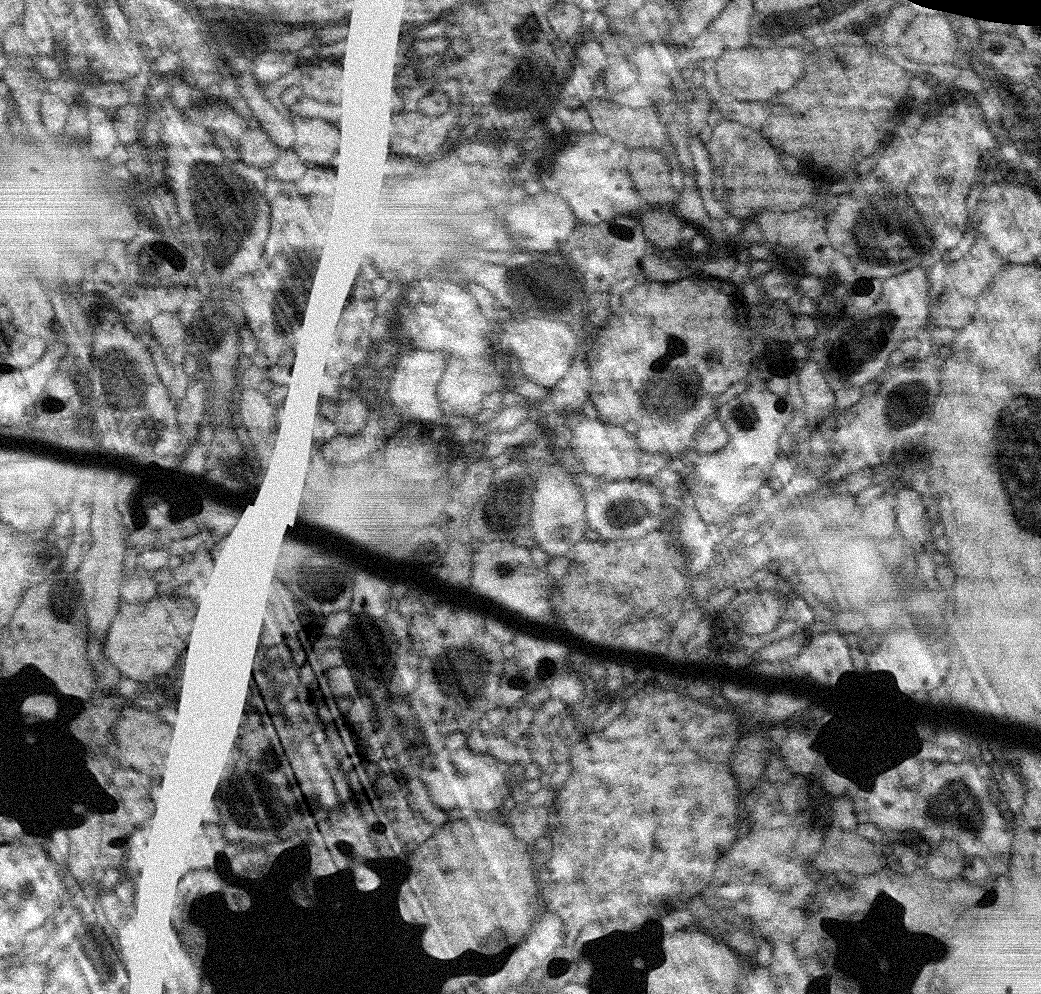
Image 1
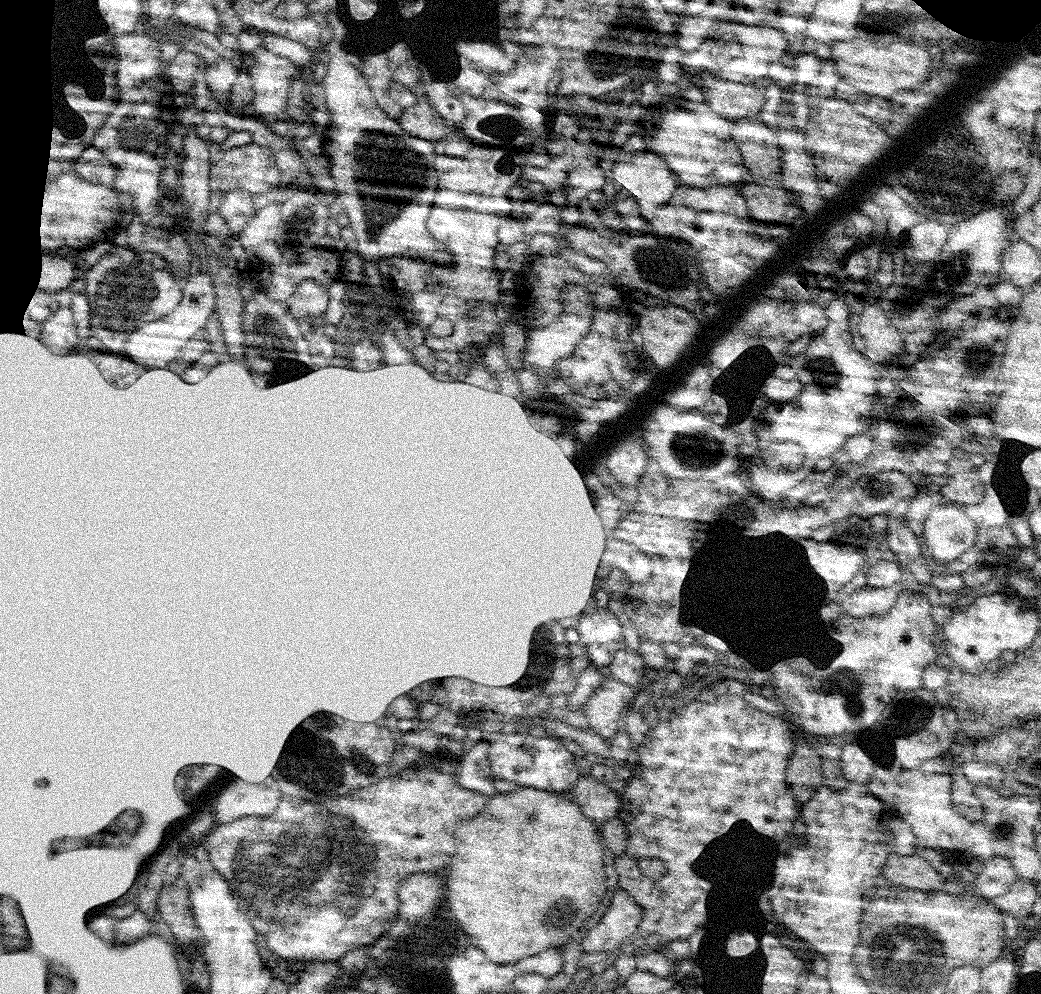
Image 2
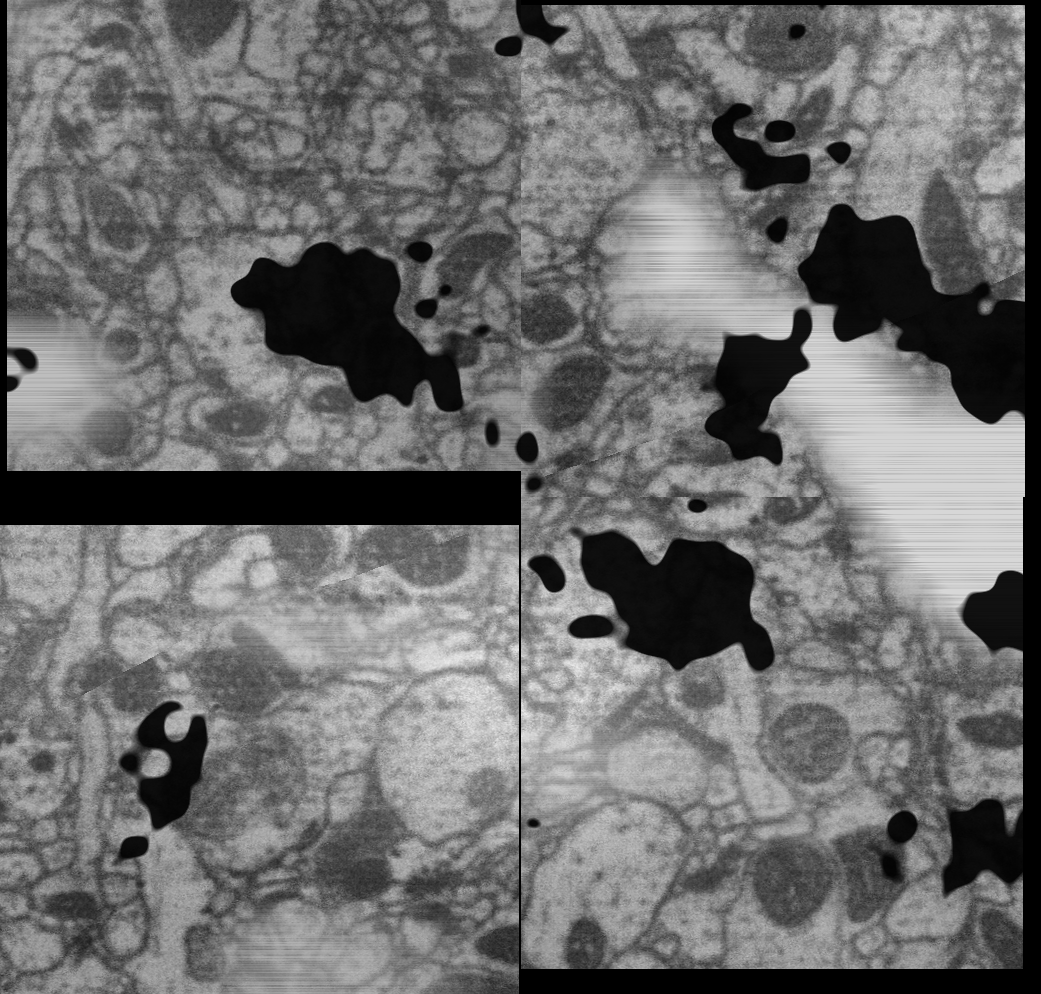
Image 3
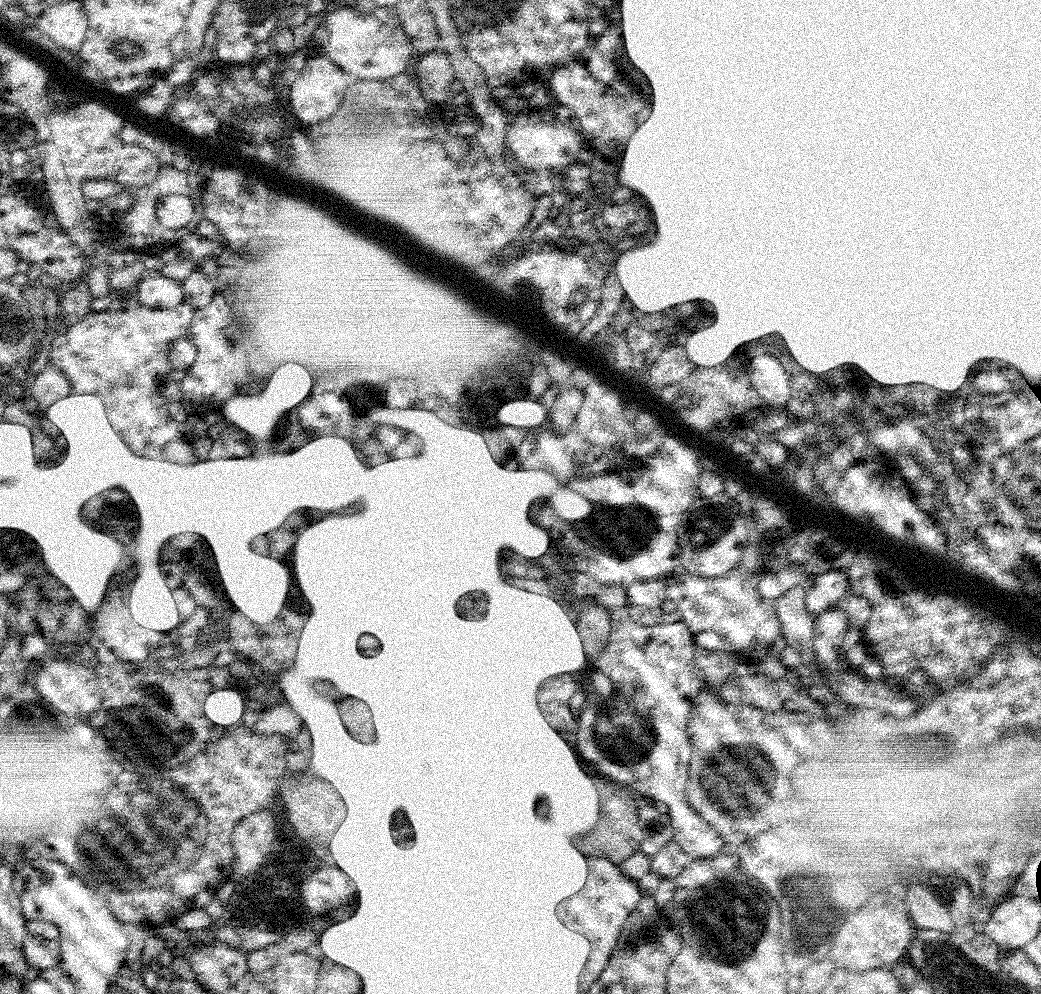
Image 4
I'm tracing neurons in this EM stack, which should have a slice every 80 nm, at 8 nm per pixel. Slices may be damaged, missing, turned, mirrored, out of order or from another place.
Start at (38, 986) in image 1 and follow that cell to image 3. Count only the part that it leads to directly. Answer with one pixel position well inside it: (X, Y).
(9, 871)

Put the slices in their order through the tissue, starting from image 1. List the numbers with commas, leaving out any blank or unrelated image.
1, 2, 3, 4

